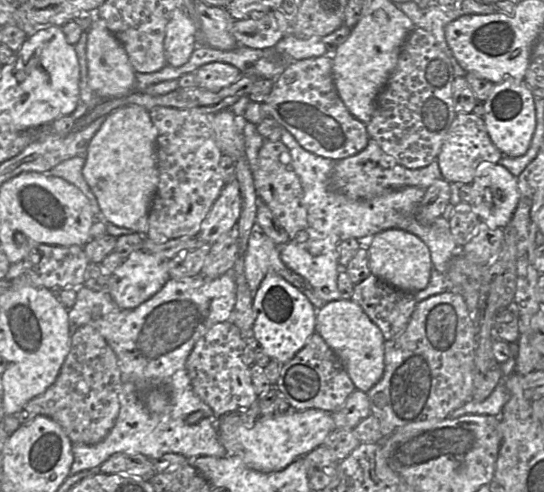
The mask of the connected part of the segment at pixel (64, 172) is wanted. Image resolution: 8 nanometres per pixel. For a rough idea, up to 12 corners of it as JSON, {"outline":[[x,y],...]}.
{"outline":[[85,156],[59,163],[49,172],[78,187],[88,198],[95,220],[107,220],[83,177]]}

